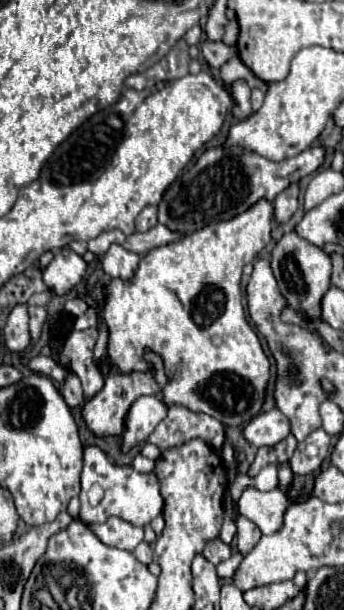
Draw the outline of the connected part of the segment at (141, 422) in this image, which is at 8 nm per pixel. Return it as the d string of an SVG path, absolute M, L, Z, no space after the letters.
M158 395L136 399L124 421L126 431L122 435L124 439L122 449L130 451L140 441L144 441L156 429L156 425L166 417L166 409L168 405Z

